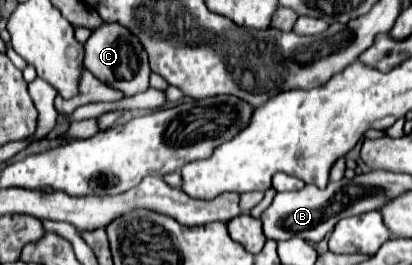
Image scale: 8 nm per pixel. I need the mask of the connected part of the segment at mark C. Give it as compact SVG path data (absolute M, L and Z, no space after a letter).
M103 23L91 33L89 41L85 43L85 69L91 71L101 83L119 89L125 97L131 97L149 87L151 69L145 49L139 47L139 41L135 41L127 29L115 23Z

